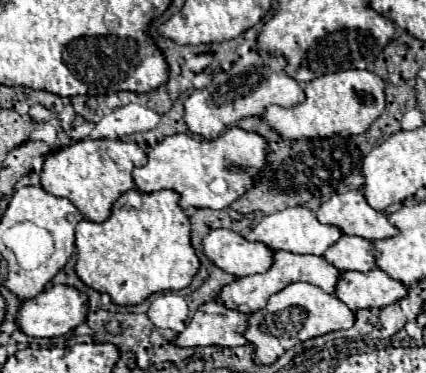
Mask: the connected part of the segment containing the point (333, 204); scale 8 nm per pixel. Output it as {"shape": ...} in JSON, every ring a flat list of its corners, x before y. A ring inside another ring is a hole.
{"shape":[[362,190,334,194,328,204,324,202,316,210,316,218,322,224,336,226,342,234,362,236,370,242,386,240,398,234,398,230,388,222,384,212,368,206]]}

